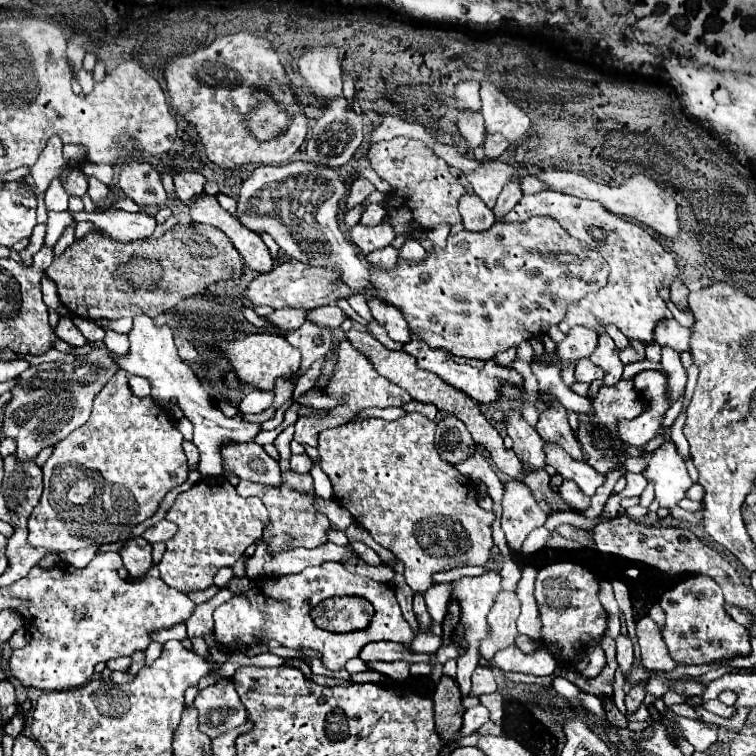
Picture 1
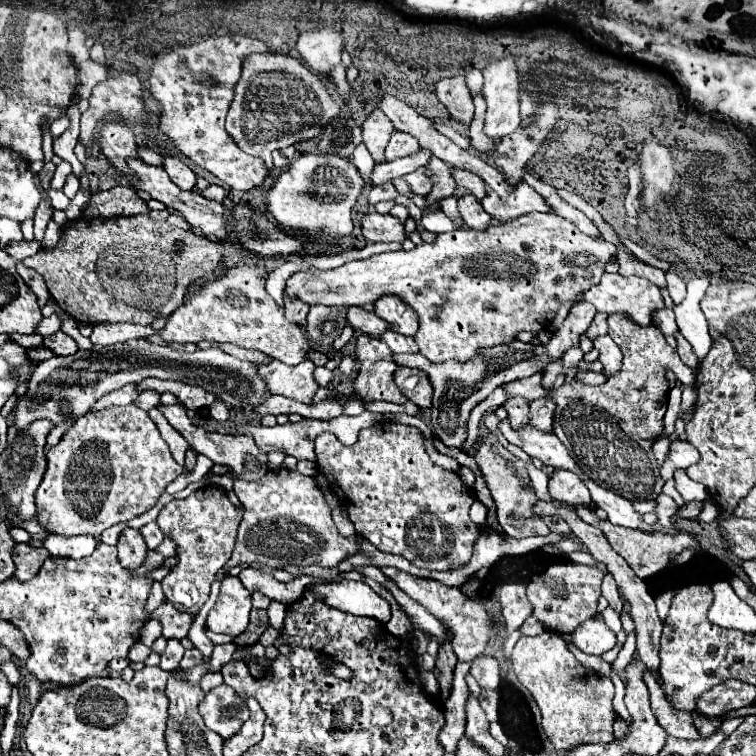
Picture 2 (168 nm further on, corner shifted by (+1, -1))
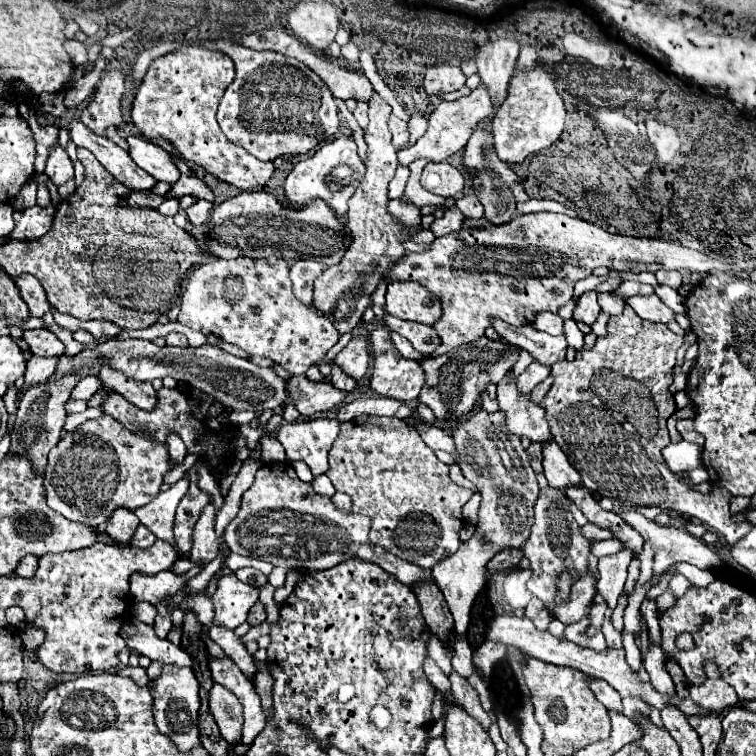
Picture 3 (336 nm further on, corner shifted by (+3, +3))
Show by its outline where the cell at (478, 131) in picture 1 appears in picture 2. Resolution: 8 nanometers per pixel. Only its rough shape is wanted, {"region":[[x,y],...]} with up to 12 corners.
{"region":[[464,77],[440,79],[436,93],[452,119],[470,127],[474,103]]}

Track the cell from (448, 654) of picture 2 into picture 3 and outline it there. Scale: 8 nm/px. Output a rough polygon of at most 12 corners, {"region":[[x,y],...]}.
{"region":[[436,583],[412,591],[430,633],[446,641],[454,623]]}

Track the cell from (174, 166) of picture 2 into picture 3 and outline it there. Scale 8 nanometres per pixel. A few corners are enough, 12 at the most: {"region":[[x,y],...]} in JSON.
{"region":[[126,137],[128,155],[156,181],[176,183],[180,171],[158,145]]}

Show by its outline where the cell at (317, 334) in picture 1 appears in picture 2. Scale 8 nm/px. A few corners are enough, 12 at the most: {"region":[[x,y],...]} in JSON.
{"region":[[310,307],[306,335],[332,347],[346,327],[346,307]]}

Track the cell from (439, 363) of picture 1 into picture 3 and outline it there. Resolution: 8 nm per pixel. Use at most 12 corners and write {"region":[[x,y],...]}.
{"region":[[628,305],[542,399],[586,489],[730,545],[728,491],[662,457],[684,335]]}

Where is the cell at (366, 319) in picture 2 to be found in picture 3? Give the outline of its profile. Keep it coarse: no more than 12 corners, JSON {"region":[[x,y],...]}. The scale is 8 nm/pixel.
{"region":[[386,315],[386,325],[432,355],[440,345],[434,327]]}

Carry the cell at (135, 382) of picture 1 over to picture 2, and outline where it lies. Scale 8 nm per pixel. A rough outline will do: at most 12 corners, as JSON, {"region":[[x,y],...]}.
{"region":[[130,383],[104,395],[94,409],[110,405],[130,405],[138,399],[138,389]]}

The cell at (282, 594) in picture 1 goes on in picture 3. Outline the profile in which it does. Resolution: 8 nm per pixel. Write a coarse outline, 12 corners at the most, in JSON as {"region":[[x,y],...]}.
{"region":[[220,577],[214,621],[236,629],[258,601],[258,589]]}

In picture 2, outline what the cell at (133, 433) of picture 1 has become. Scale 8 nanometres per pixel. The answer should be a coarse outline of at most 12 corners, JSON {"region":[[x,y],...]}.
{"region":[[136,405],[86,413],[46,457],[36,517],[92,535],[182,473]]}

